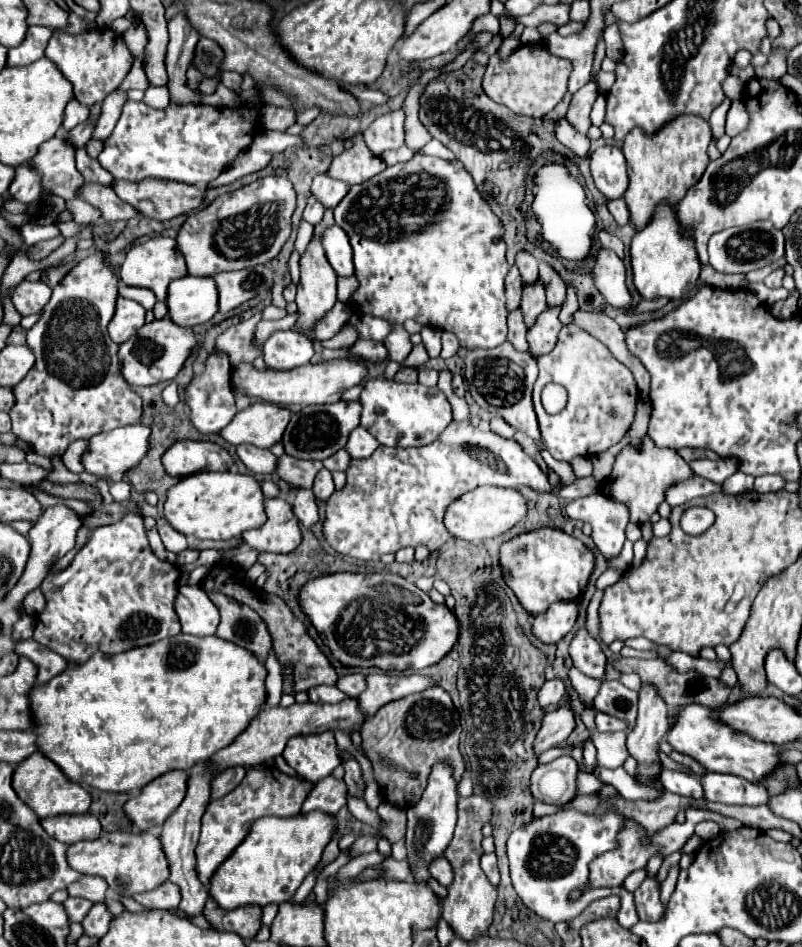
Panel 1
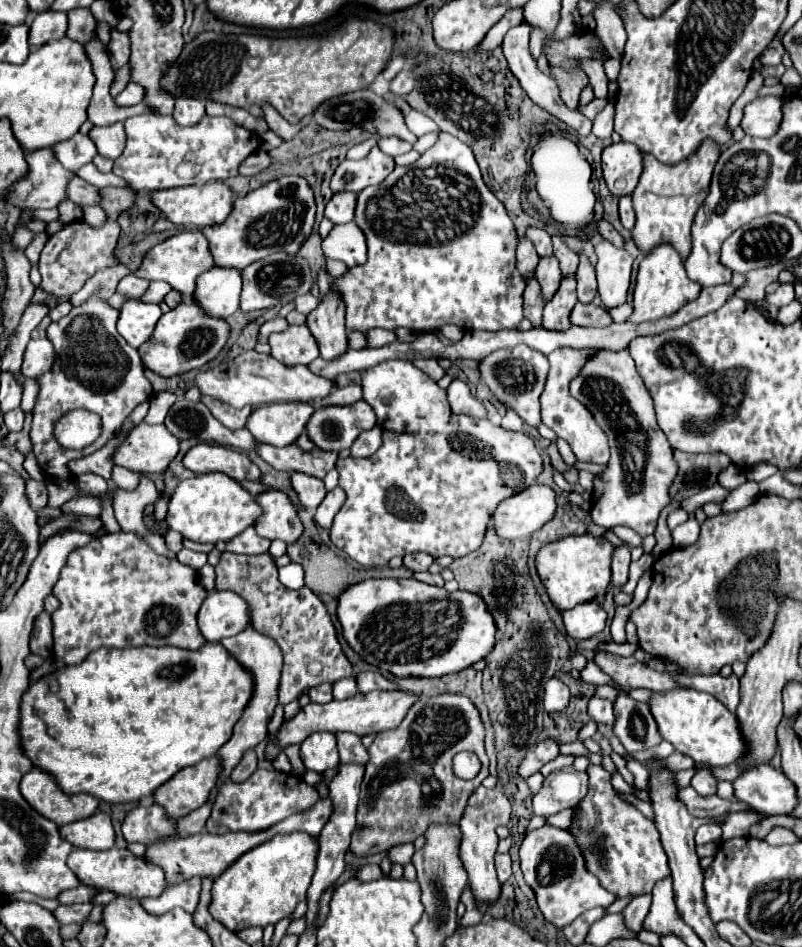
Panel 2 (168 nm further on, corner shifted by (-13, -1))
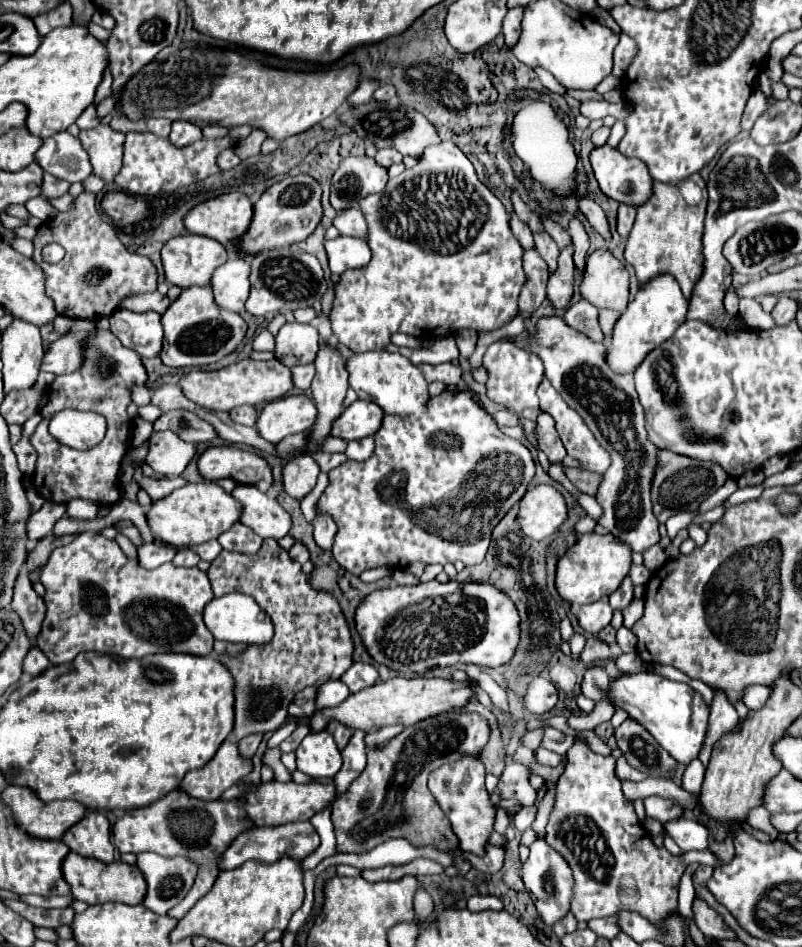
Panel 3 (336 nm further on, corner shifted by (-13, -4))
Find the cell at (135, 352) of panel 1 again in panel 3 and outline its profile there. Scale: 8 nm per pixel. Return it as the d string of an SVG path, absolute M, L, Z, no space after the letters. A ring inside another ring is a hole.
M211 286L183 290L181 296L161 316L161 324L165 330L165 338L159 358L165 366L171 368L213 364L233 352L247 332L247 324L239 314L227 312L215 304Z

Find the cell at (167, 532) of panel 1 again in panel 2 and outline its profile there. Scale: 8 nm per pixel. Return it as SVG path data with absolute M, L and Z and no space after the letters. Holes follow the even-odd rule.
M167 531L165 533L165 545L167 545L169 551L173 551L173 553L181 551L181 547L183 547L181 541L183 541L183 537L179 533L175 533L175 531Z

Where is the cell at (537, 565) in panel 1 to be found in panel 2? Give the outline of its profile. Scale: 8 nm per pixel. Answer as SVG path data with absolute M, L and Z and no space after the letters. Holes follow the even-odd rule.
M569 535L555 543L545 545L537 553L537 573L547 587L551 601L561 609L567 611L579 603L587 603L597 595L605 595L611 583L611 559L613 559L615 545L609 543L603 535Z

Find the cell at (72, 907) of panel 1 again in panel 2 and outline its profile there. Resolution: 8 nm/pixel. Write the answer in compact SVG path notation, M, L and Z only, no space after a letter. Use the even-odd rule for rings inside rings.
M73 903L73 905L59 905L53 915L59 923L83 923L93 909L91 903Z

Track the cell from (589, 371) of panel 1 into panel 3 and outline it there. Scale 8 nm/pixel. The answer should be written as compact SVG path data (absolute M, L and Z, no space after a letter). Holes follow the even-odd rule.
M547 378L539 384L537 396L541 400L541 410L555 418L557 432L563 440L563 446L567 448L567 454L579 460L585 470L603 474L611 464L609 452L599 446L583 418L571 406L567 406L567 402L559 396Z

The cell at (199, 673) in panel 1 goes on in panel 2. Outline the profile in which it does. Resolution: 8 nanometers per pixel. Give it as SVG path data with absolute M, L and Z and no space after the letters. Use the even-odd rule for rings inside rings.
M205 643L197 651L187 651L179 647L131 647L131 649L97 649L95 653L89 653L87 659L81 665L65 665L37 681L33 681L27 691L21 697L19 703L19 737L21 737L21 749L23 755L31 759L33 767L39 767L41 771L49 773L59 789L65 795L79 795L87 793L97 799L103 799L107 803L133 803L143 797L151 797L157 787L161 787L165 781L169 781L177 771L183 767L195 765L203 759L213 757L231 737L233 725L239 721L247 701L251 699L251 673L247 673L225 649L221 643Z

